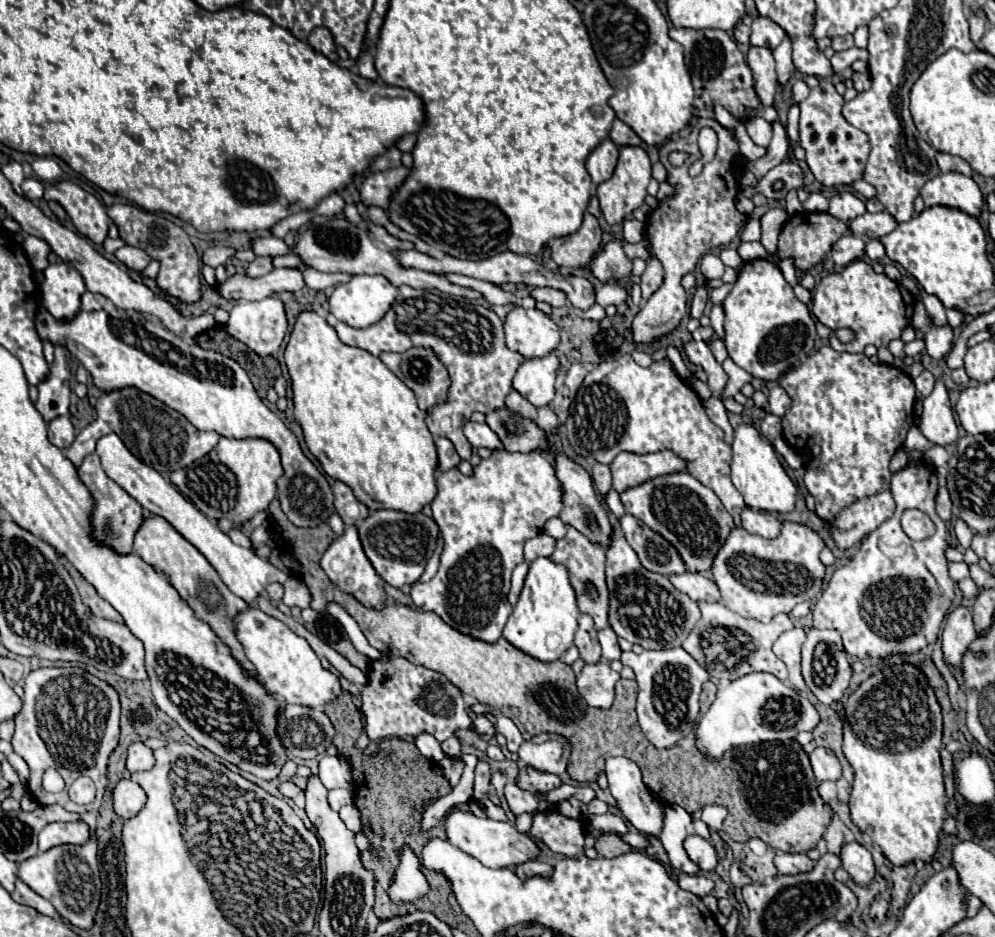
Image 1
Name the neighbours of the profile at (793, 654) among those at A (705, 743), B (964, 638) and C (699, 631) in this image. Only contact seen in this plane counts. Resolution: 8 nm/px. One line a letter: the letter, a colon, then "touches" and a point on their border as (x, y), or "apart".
A: touches (792, 686)
B: apart
C: touches (777, 655)

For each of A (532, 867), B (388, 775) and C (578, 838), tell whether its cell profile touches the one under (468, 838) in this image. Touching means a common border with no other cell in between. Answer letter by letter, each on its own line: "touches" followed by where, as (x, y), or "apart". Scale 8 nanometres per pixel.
A: touches (524, 861)
B: touches (443, 829)
C: touches (532, 838)

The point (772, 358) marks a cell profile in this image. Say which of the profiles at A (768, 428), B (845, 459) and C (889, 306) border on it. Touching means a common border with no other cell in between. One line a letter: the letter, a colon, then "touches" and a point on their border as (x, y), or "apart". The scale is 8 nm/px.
A: apart
B: touches (795, 365)
C: touches (812, 314)

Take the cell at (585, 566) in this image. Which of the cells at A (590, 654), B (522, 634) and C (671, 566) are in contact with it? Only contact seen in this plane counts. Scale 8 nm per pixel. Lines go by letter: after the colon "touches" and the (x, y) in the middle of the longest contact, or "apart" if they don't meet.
A: touches (591, 618)
B: touches (569, 580)
C: apart

